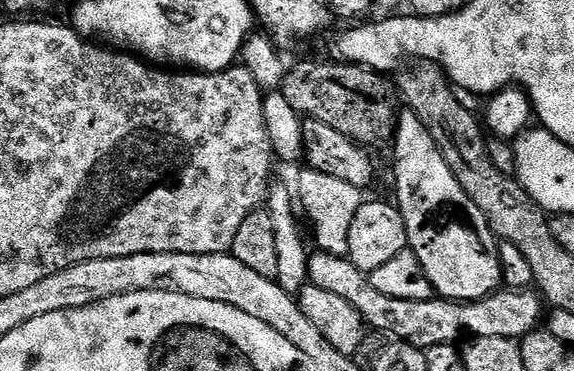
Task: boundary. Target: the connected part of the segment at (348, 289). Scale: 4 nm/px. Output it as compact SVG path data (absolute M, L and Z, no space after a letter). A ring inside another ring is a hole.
M314 250L309 257L308 282L319 289L327 289L344 297L350 305L355 305L372 330L381 331L386 337L410 343L422 349L431 345L460 344L462 340L479 337L507 337L520 341L524 335L542 326L547 307L536 290L498 289L493 294L475 301L455 301L430 297L428 299L400 299L387 297L371 285L369 275L360 271L348 257ZM542 314L542 317L541 317ZM462 338L462 339L461 339Z

